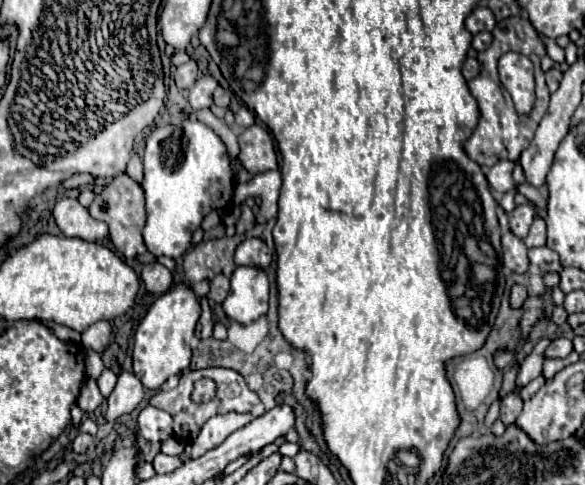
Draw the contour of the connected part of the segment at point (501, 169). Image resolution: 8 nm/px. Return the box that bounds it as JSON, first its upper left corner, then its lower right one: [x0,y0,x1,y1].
[486,160,516,194]

